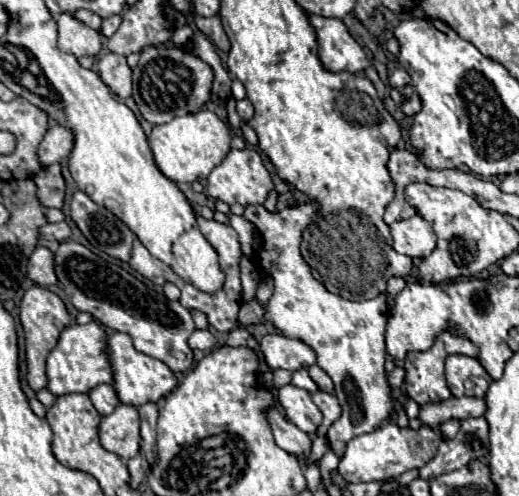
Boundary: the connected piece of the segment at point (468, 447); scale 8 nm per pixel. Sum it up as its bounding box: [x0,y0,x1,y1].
[419,418,489,480]

